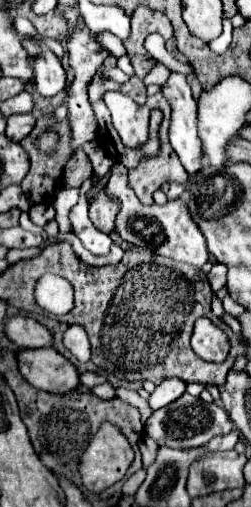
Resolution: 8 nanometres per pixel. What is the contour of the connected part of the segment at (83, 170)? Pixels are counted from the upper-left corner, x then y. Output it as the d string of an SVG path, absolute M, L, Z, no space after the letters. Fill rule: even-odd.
M77 149L75 155L67 161L63 181L65 181L67 187L73 187L73 185L81 187L81 183L83 183L87 177L91 177L91 173L93 173L93 169L91 169L89 157L85 155L83 149Z

